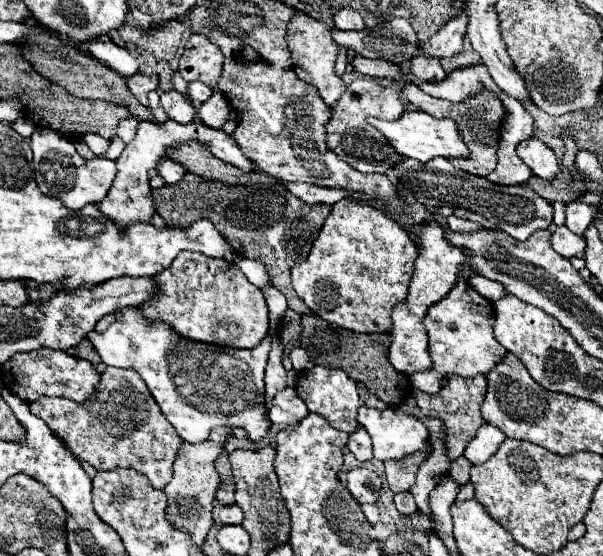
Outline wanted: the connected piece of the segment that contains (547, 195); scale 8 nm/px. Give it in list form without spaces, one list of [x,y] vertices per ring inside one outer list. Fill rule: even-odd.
[[[567,171],[559,173],[557,179],[553,181],[545,181],[539,177],[531,177],[527,181],[527,187],[531,187],[537,195],[541,195],[543,199],[547,199],[549,203],[561,201],[561,203],[571,203],[577,201],[583,193],[587,193],[585,181],[575,179],[573,175],[569,175]]]

